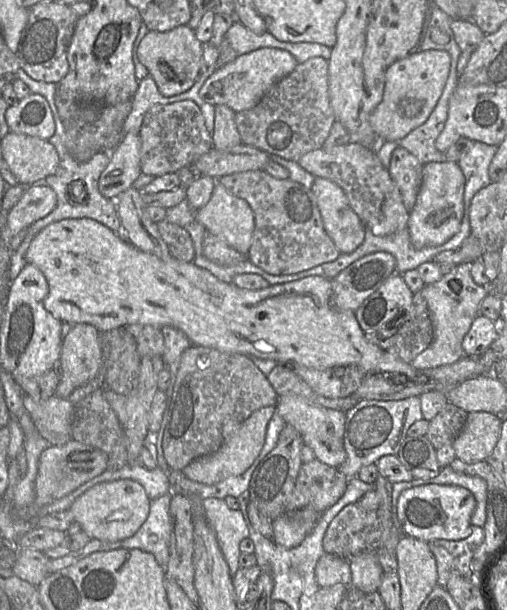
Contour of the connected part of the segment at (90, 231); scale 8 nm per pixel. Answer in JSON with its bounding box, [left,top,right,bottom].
[25,218,489,397]

